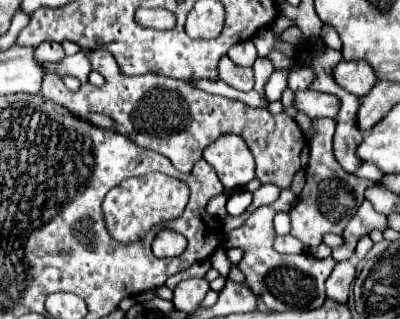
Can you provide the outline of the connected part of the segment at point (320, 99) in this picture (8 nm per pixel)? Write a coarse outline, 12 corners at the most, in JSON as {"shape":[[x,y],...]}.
{"shape":[[311,89],[295,93],[309,119],[335,119],[341,101]]}

